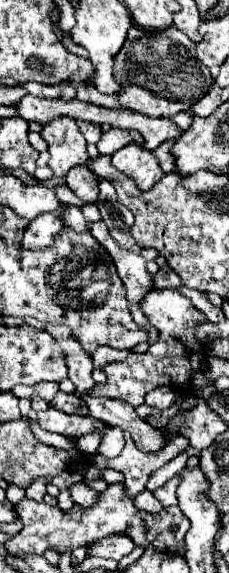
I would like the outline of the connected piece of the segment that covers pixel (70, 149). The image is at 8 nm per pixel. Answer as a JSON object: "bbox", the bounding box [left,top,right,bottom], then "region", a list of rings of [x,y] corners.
{"bbox":[41,119,89,177],"region":[[[55,119],[43,125],[41,135],[49,143],[49,167],[55,171],[55,177],[65,177],[71,167],[89,161],[87,141],[81,139],[81,131],[75,119]]]}

